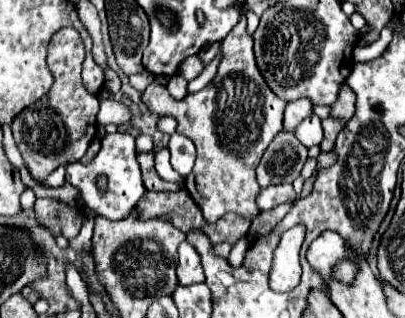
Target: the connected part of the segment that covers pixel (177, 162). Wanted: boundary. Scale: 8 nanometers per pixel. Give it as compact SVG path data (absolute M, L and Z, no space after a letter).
M173 134L169 140L169 152L171 152L171 166L185 178L191 174L195 164L195 144L181 134Z

